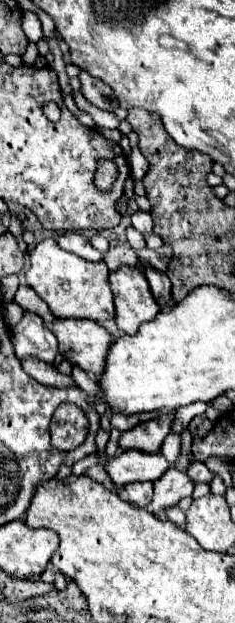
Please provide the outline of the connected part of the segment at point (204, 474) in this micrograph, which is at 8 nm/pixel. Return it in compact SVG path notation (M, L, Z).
M193 459L193 461L189 463L189 467L187 467L187 475L189 475L195 483L201 483L201 481L209 483L209 481L213 479L213 473L205 467L205 463L201 463L201 461L197 461L197 459Z

